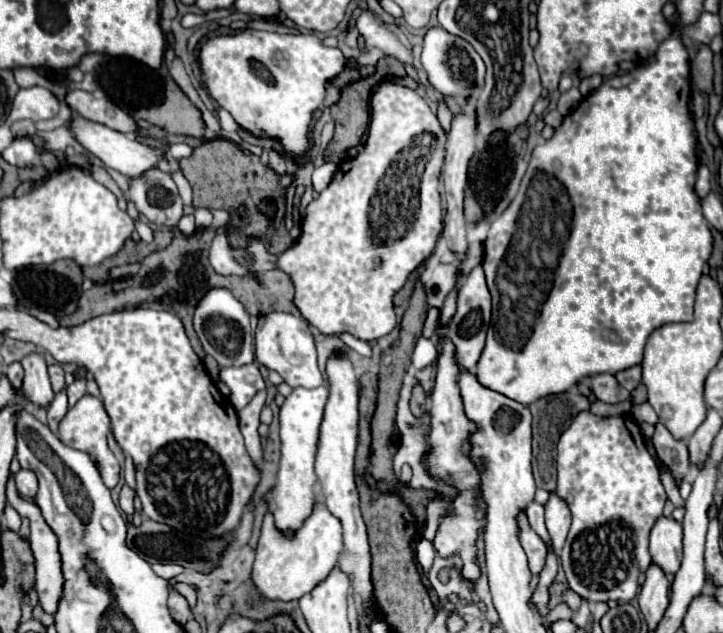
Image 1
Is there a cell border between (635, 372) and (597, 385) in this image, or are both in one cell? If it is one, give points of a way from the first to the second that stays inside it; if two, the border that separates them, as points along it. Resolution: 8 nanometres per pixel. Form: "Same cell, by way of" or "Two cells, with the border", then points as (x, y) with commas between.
Two cells, with the border (615, 375), (617, 381), (619, 381), (619, 383), (623, 387), (625, 387), (625, 389), (628, 389), (631, 392)

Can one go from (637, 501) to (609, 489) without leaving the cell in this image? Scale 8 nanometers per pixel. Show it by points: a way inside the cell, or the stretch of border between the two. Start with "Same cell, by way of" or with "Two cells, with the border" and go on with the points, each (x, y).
Same cell, by way of (633, 494)

